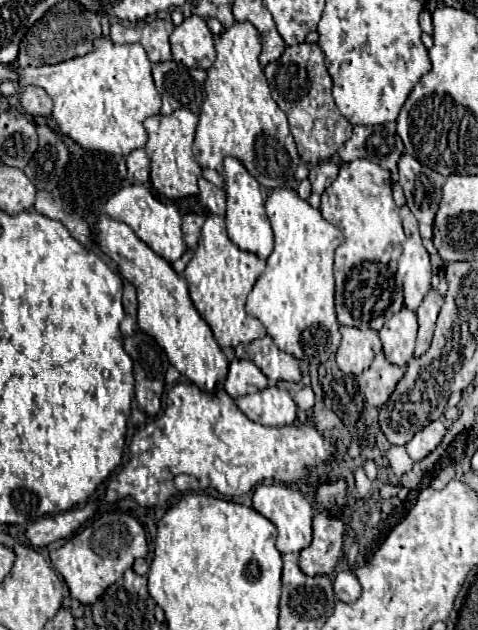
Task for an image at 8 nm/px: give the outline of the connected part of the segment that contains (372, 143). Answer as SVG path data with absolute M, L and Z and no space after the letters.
M395 122L377 126L355 126L353 136L339 148L343 162L353 162L357 158L367 158L383 168L395 172L397 160L403 154L403 142L395 132Z

